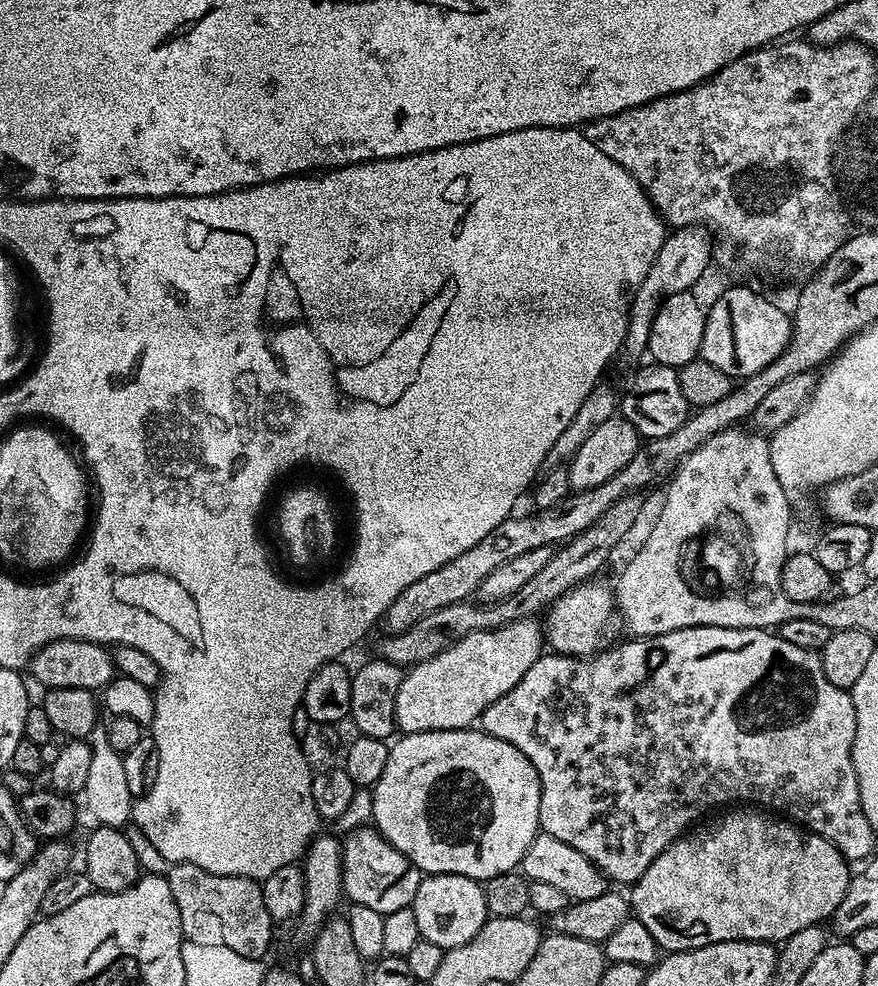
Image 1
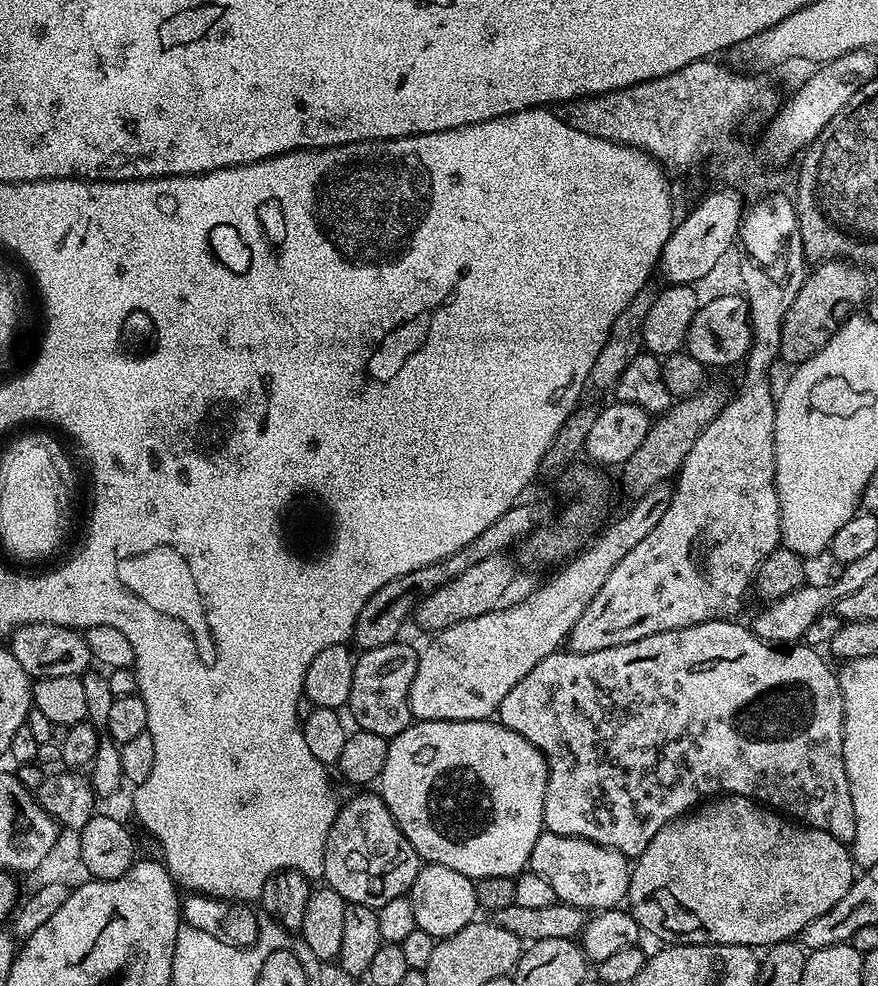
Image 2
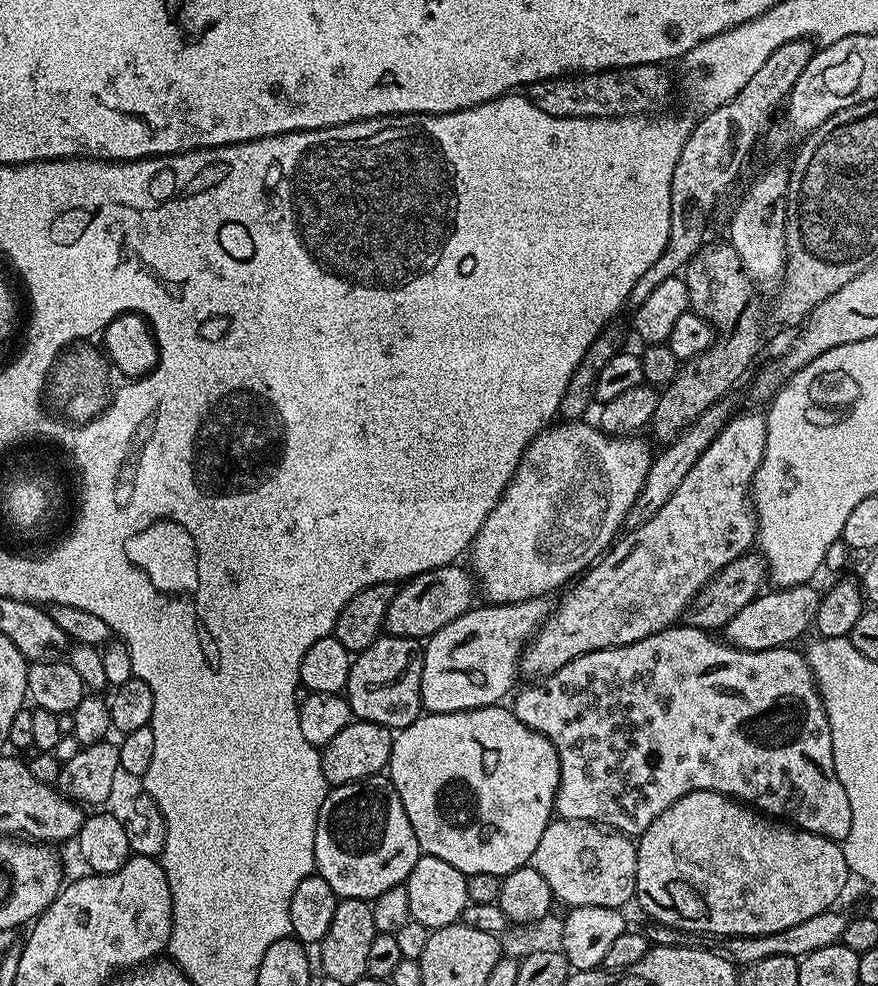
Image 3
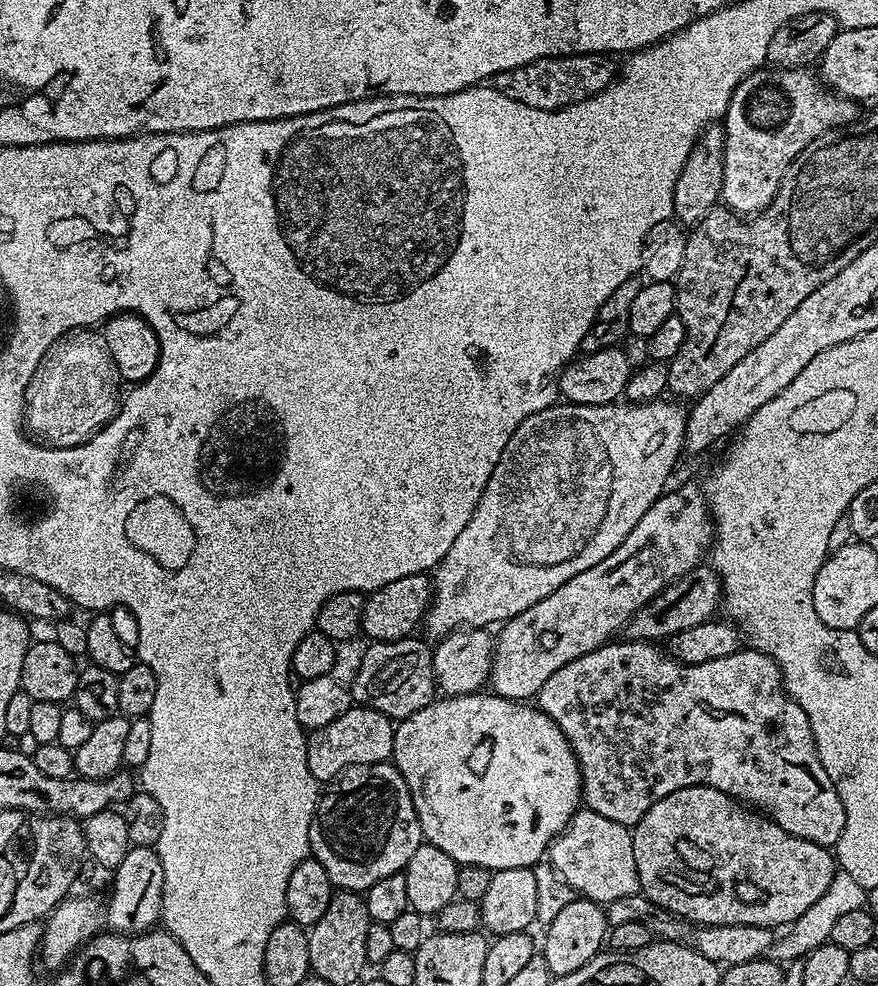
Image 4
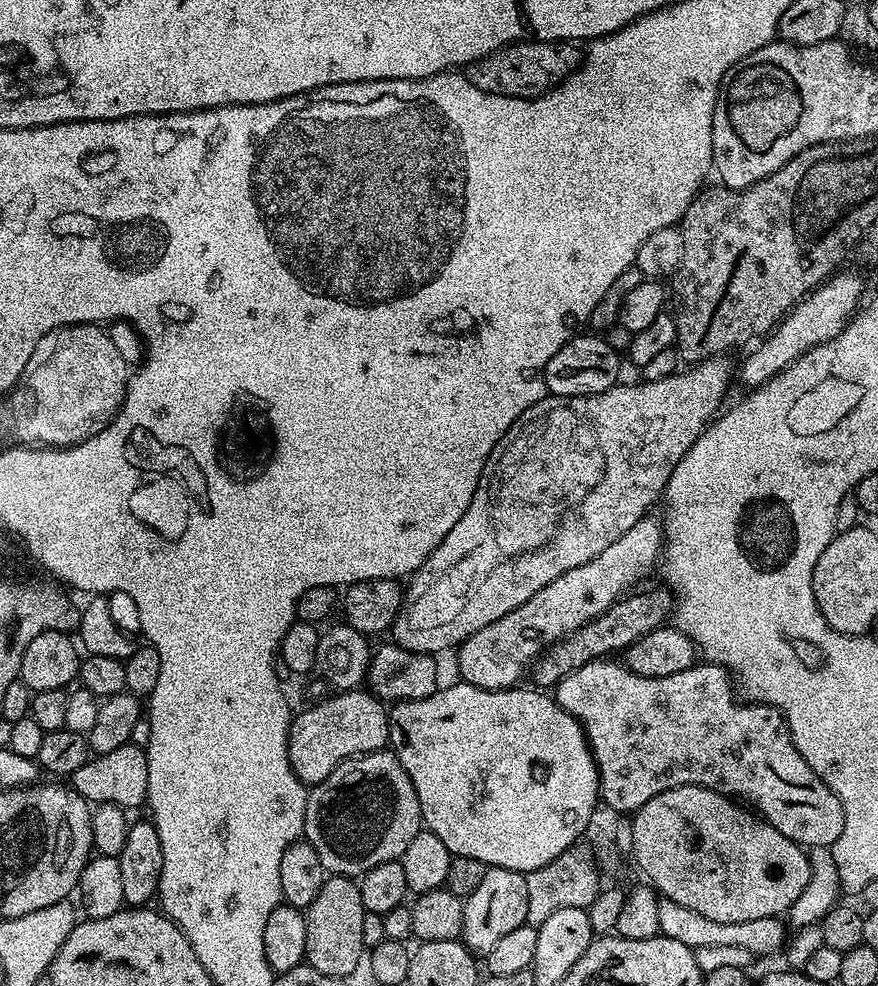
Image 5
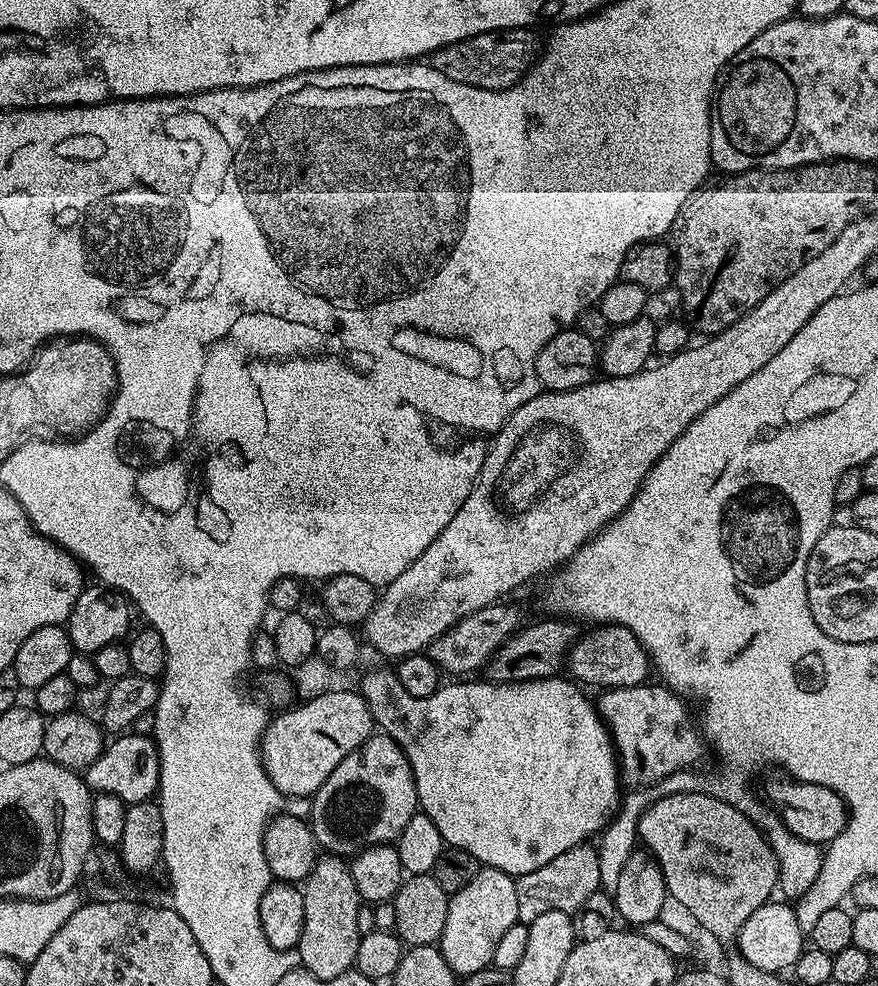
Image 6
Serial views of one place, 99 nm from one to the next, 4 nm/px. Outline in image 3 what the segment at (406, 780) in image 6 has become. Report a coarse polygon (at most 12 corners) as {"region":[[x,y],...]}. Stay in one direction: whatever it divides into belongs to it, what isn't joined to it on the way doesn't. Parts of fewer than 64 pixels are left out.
{"region":[[387,775],[335,785],[316,872],[377,900],[421,854]]}

